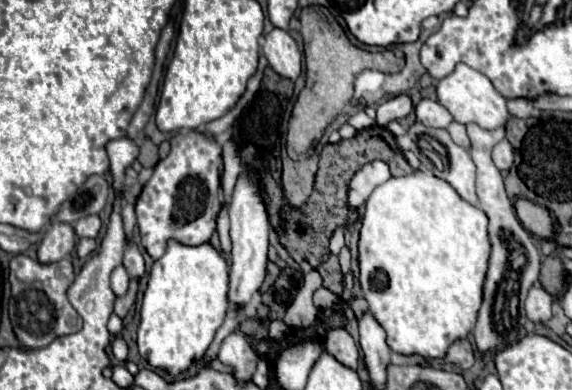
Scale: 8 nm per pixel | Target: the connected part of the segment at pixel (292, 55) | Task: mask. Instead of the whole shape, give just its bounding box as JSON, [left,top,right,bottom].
[261,29,301,81]

